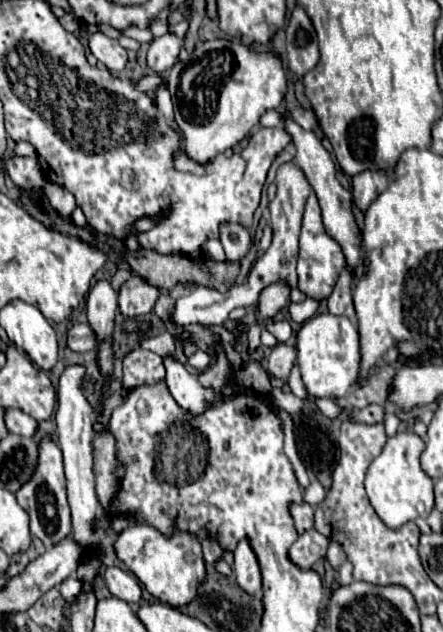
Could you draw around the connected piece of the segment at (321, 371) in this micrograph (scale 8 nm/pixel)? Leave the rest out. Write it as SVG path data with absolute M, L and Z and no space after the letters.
M329 312L313 316L309 322L301 326L297 332L297 362L301 370L303 384L307 392L315 398L345 398L353 384L357 382L359 376L359 366L361 366L361 350L359 350L359 332L353 326L353 322L347 316L333 316Z

